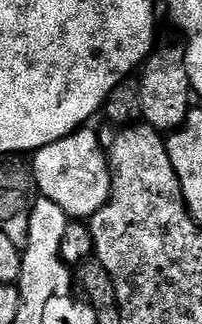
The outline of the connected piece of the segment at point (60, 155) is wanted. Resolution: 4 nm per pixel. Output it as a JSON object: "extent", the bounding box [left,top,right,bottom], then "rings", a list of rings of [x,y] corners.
{"extent":[32,128,110,220],"rings":[[[90,128],[74,133],[33,151],[32,177],[37,193],[60,204],[71,219],[86,220],[106,203],[110,195],[110,167],[106,164],[103,147],[98,147],[98,138]]]}

